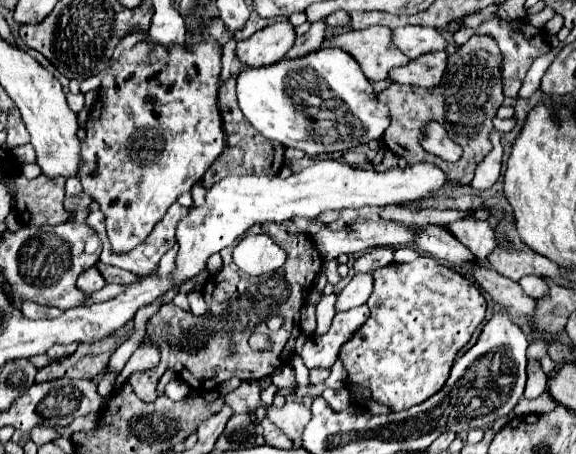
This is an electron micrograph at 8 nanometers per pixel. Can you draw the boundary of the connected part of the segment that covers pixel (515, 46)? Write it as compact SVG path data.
M493 18L493 20L487 20L483 22L479 28L459 28L455 34L453 34L453 40L455 40L455 46L461 46L465 44L467 40L463 40L463 36L473 36L473 34L485 34L485 36L491 36L497 44L499 44L499 50L503 54L503 66L501 66L501 76L503 76L503 94L511 100L517 100L519 98L519 88L521 88L521 82L529 70L529 66L533 64L533 60L541 54L547 54L549 52L549 44L547 44L547 36L543 30L537 30L533 28L527 20L503 20L503 18Z

